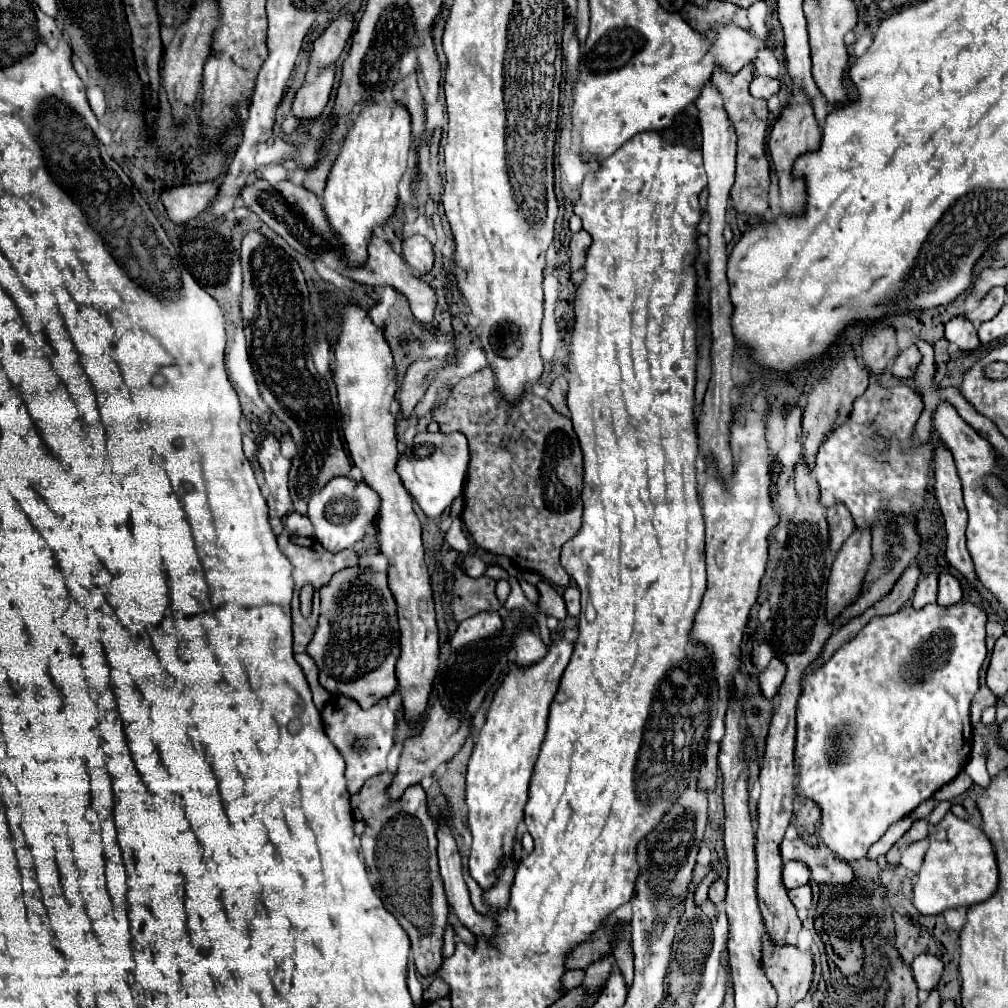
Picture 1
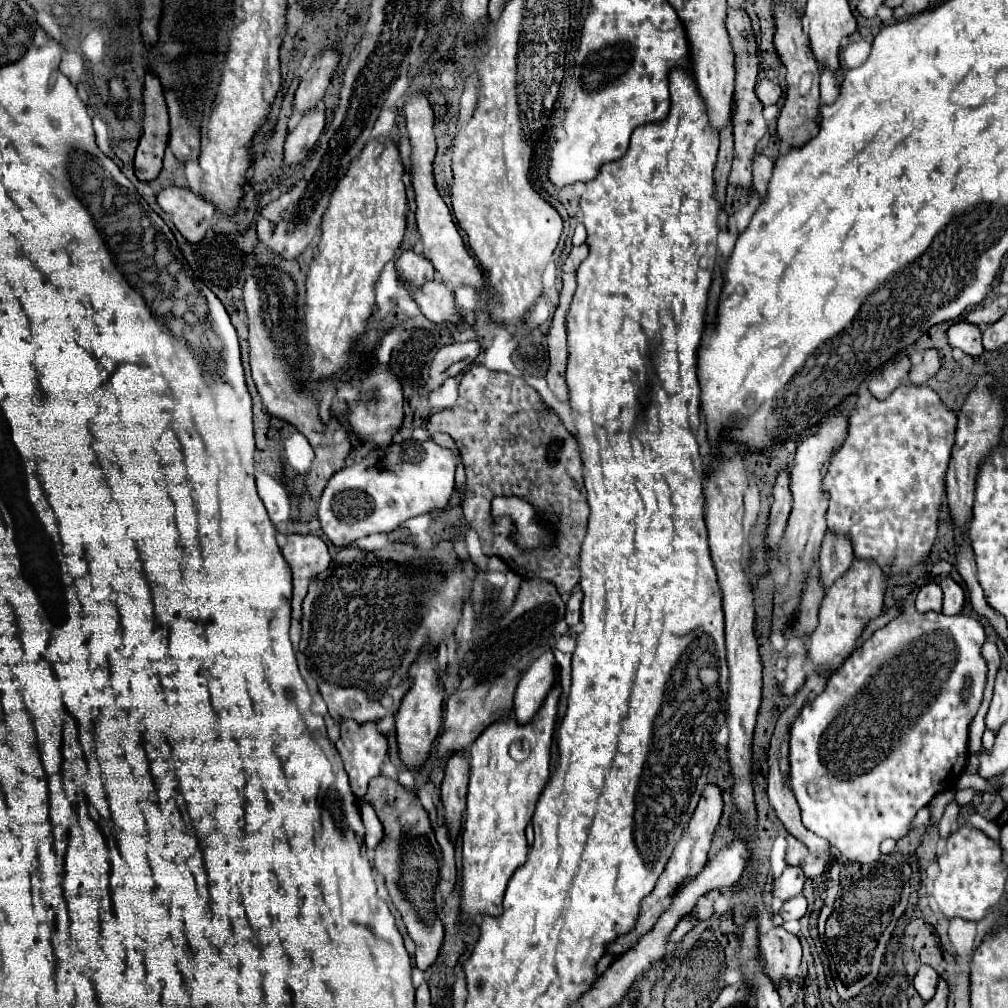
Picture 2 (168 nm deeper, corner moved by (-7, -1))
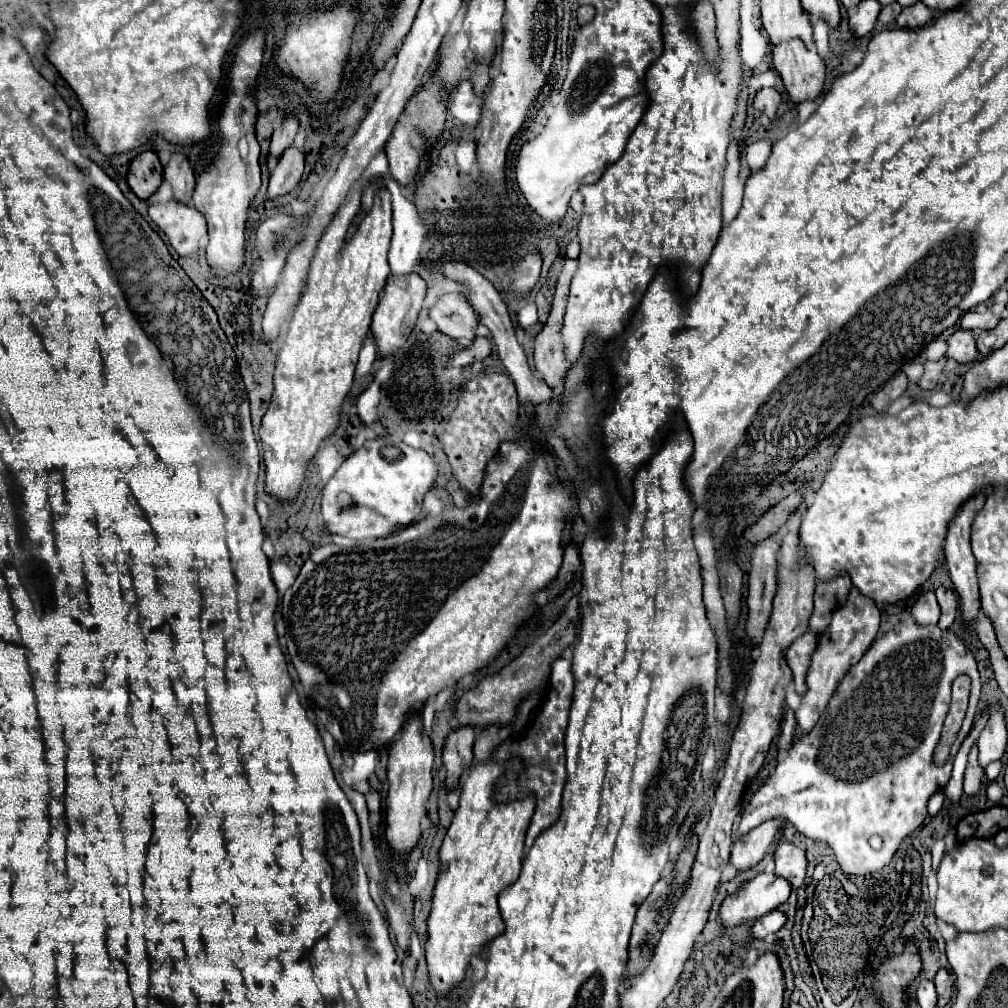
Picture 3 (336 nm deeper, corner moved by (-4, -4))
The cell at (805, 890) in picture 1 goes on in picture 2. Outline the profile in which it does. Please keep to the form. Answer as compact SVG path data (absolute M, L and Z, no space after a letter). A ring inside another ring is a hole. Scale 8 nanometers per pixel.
M799 894L787 902L783 902L781 910L779 910L779 916L787 922L787 920L799 920L807 910L807 900Z

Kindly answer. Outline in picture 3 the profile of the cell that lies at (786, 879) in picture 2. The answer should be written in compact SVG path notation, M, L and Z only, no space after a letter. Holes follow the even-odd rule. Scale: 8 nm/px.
M760 873L748 881L736 895L728 897L720 907L720 921L724 927L734 927L746 921L756 921L774 911L792 893L792 885L774 873Z

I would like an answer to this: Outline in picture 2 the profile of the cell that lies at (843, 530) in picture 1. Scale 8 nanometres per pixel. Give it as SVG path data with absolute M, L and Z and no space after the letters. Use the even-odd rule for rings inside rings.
M827 532L819 556L819 564L821 564L819 572L823 586L829 588L837 578L841 578L841 574L847 572L851 562L853 562L853 546L849 538L841 538Z

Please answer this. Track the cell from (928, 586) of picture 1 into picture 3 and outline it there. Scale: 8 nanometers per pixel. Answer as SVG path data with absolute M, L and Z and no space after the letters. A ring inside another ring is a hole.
M926 591L922 593L916 603L912 605L912 615L920 625L934 625L938 623L940 617L940 605L936 601L934 591Z

